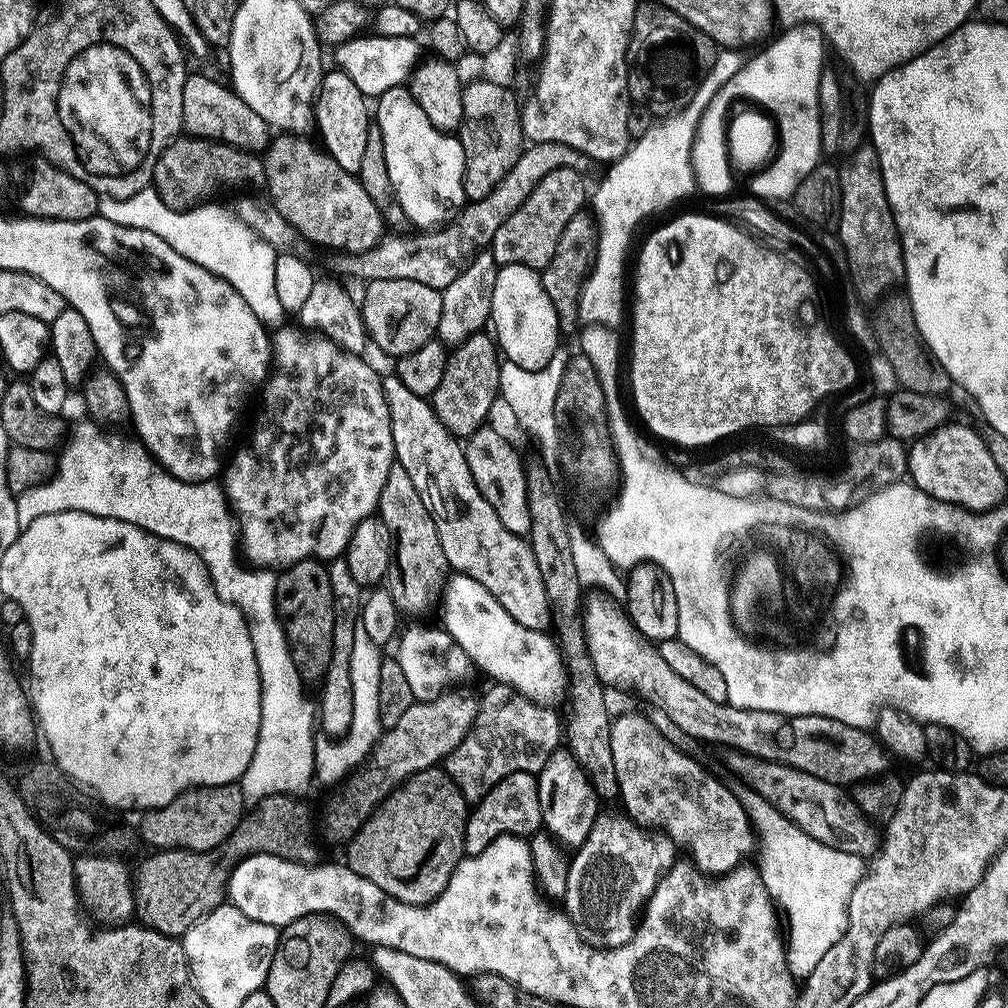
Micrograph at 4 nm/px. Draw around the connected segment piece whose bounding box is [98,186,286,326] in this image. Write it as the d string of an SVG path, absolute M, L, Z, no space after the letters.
M149 186L125 200L101 199L98 212L115 224L158 234L158 238L174 246L174 250L178 250L187 260L192 260L195 264L211 270L216 276L223 277L236 292L242 294L242 298L250 306L250 310L254 310L261 324L277 325L280 315L285 315L286 311L274 286L277 249L272 249L267 239L257 236L251 228L247 228L235 211L228 209L227 212L226 209L219 208L216 202L209 202L186 212L175 212L173 208L166 206L166 202L162 202L155 188Z

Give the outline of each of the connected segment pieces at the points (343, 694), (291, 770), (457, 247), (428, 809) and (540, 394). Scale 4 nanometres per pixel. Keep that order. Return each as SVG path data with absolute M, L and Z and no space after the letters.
M342 558L331 561L327 569L334 594L334 646L326 683L323 685L324 694L320 698L320 712L328 719L330 727L344 730L347 729L352 714L350 650L354 650L354 630L361 623L362 585L354 582L354 574L350 574L350 566Z
M237 562L232 572L224 572L224 568L207 568L212 577L212 585L216 587L220 597L227 600L241 612L248 624L250 642L254 646L254 658L258 662L260 675L260 741L252 755L250 766L240 777L238 783L244 791L245 801L259 802L268 796L286 796L300 794L308 783L314 780L314 739L308 730L310 720L306 714L304 698L302 696L302 681L298 670L292 661L288 643L284 637L284 628L276 617L276 578L277 573L272 570L257 570L252 566L245 566Z
M558 142L533 144L533 148L532 145L525 147L518 162L510 170L510 174L486 198L469 201L461 212L444 227L416 234L420 236L390 238L390 246L386 246L382 250L378 248L378 252L372 256L376 264L372 264L374 268L366 278L371 279L373 274L382 274L382 280L402 278L420 282L424 286L430 286L432 289L440 291L443 291L446 286L450 286L451 282L454 282L455 278L465 271L472 258L470 256L472 254L474 256L475 252L491 245L493 236L498 232L502 223L506 222L514 210L526 200L534 190L534 186L538 186L538 182L542 182L542 178L546 178L546 174L559 168L580 170L583 169L583 164L586 164L586 157L582 153L575 152L573 148L565 144Z
M439 767L424 769L414 773L407 780L402 781L383 801L377 804L376 808L362 821L360 828L350 836L347 841L348 860L346 867L354 874L358 874L372 880L379 888L391 889L395 880L401 880L408 884L407 903L422 904L429 898L436 897L436 888L440 888L440 880L436 880L436 872L426 872L424 880L412 880L416 875L421 874L427 862L427 854L432 844L444 836L444 864L456 867L465 855L464 850L464 827L468 821L470 804L465 800L458 786L455 785L447 774Z
M559 347L551 356L550 362L538 371L528 371L510 362L503 361L500 367L500 386L498 389L501 401L505 402L517 424L528 432L540 446L540 459L552 479L556 479L559 470L562 469L560 460L560 444L562 436L553 412L554 398L557 396L558 382L561 381L562 370L568 361L569 351L565 347Z

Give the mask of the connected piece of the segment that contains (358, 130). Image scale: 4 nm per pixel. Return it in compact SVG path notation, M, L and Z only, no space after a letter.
M331 70L321 79L314 97L316 103L316 128L324 139L323 151L342 170L359 173L362 166L362 150L366 150L368 125L370 123L370 104L354 86L354 82L345 72Z

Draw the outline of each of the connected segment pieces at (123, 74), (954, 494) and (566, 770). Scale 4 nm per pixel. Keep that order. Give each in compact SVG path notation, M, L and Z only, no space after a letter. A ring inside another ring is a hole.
M98 42L84 52L74 52L58 74L54 94L54 116L62 126L78 164L86 172L86 183L92 178L118 178L130 168L144 166L150 156L150 116L148 92L152 88L150 72L132 50L114 48Z
M945 422L945 423L943 423L943 424L941 424L941 425L940 425L940 427L938 427L938 428L935 428L935 429L933 429L933 431L932 431L932 432L928 432L928 433L926 433L926 434L925 434L925 436L921 436L921 437L920 437L920 439L918 439L918 440L914 440L914 441L911 441L911 444L910 444L910 447L909 447L909 448L908 448L908 449L907 449L907 454L908 454L908 471L907 471L907 475L908 475L908 476L909 476L909 477L910 477L910 480L911 480L911 483L913 483L913 484L915 484L915 485L916 485L916 487L918 487L918 488L920 488L920 489L921 489L921 490L923 490L923 492L925 492L925 493L926 493L926 494L930 494L930 495L931 495L931 496L933 496L933 498L934 498L934 499L936 499L936 500L946 500L946 501L948 501L948 503L950 503L950 504L959 504L959 505L960 505L960 507L962 507L962 508L967 508L967 509L969 509L969 510L971 510L971 511L973 511L973 512L987 512L987 511L988 511L988 509L989 509L989 508L995 508L995 507L996 507L996 505L997 505L997 503L998 503L998 500L997 500L997 498L1000 498L1000 497L996 497L996 498L994 498L994 497L992 497L992 496L1000 496L1000 495L1002 495L1002 494L1003 494L1003 492L1004 492L1004 487L1006 487L1006 481L1005 481L1005 480L1004 480L1004 478L1003 478L1003 476L1002 476L1002 472L1001 472L1001 471L1000 471L1000 470L998 470L998 465L997 465L997 464L996 464L996 463L994 463L994 459L992 459L992 458L991 458L991 456L990 456L990 450L988 450L988 449L987 449L987 446L986 446L986 444L985 444L985 439L984 439L984 438L983 438L983 437L982 437L982 436L981 436L981 435L980 435L980 434L979 434L979 436L978 436L978 435L977 435L977 434L976 434L976 432L975 432L975 430L974 430L974 429L972 429L972 428L967 428L967 426L966 426L966 425L964 425L964 424L952 424L952 423L953 423L953 422ZM983 488L988 488L988 492L989 492L989 494L990 494L990 495L992 495L992 496L968 496L968 495L970 495L970 494L971 494L971 492L980 492L980 491L982 491L982 490L983 490Z
M557 750L546 762L546 766L539 772L540 780L540 808L544 811L543 827L561 845L576 848L585 843L590 834L598 813L601 811L601 801L593 781L583 764L576 760L576 756L569 750Z

